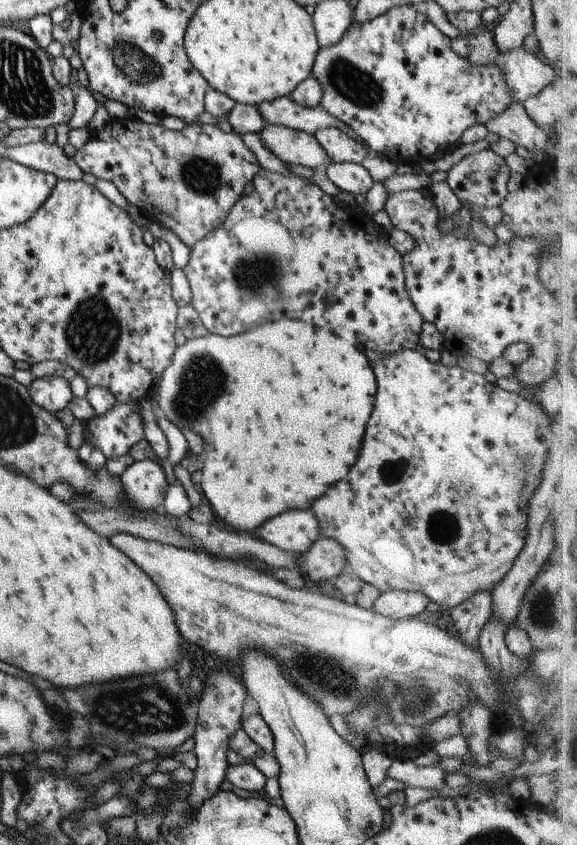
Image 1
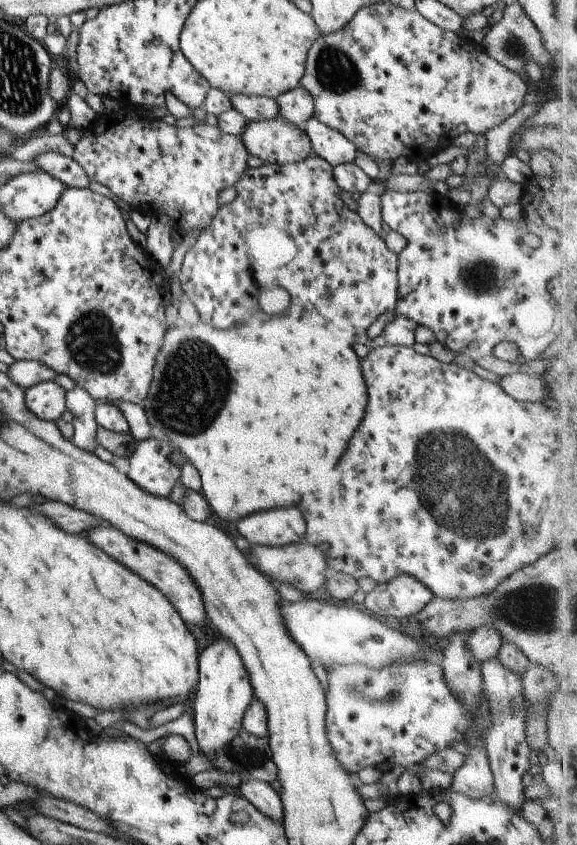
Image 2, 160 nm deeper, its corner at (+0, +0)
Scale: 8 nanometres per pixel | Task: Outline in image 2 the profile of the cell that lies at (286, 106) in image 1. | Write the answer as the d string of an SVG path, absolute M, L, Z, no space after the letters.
M227 93L231 109L236 110L248 121L267 120L278 116L275 99L243 93Z

